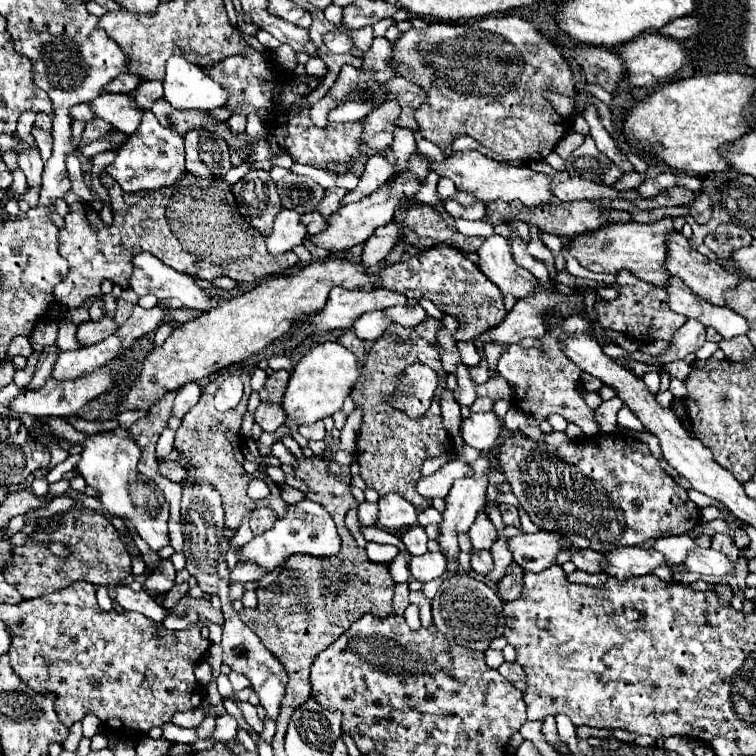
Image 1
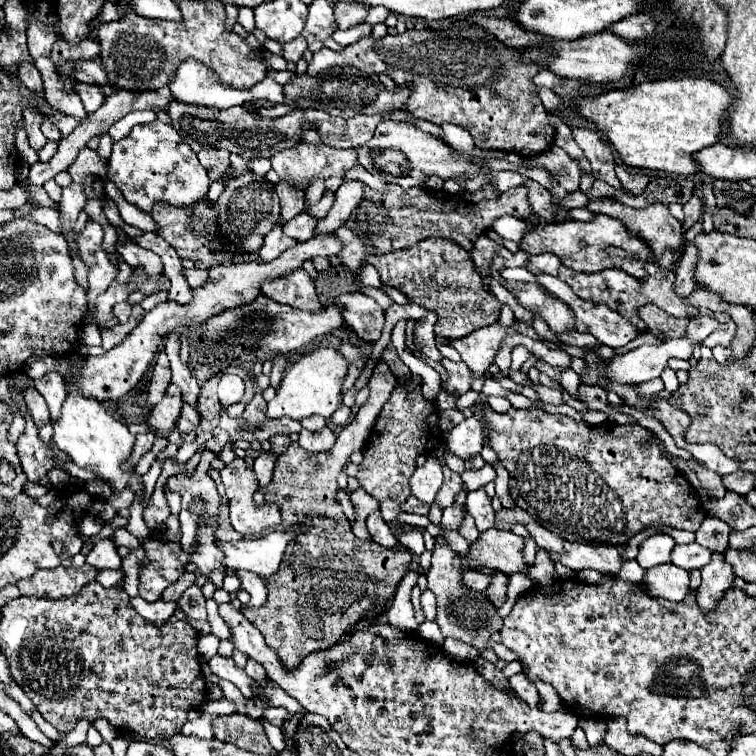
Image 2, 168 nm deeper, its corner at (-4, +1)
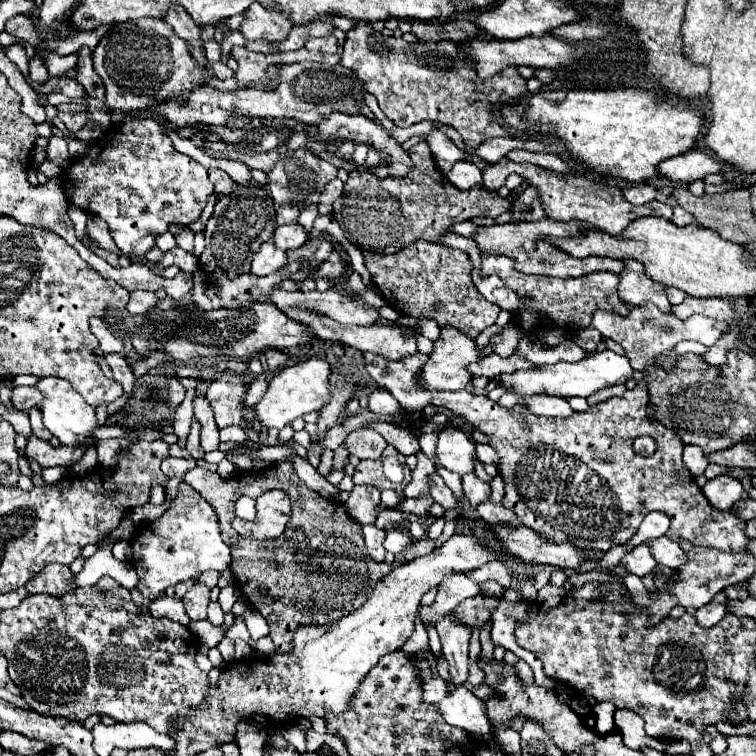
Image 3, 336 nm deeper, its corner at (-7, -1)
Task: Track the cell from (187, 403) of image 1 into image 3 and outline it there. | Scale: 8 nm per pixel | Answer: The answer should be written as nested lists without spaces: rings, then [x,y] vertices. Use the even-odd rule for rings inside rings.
[[[193,420],[193,424],[191,424],[191,434],[189,434],[189,438],[187,438],[185,448],[189,450],[189,454],[191,454],[193,458],[203,458],[203,456],[205,456],[201,444],[199,444],[199,422],[197,422],[197,420]]]

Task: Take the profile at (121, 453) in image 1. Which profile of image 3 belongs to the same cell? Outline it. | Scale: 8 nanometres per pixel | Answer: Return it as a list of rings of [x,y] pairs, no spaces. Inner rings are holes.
[[[53,376],[41,378],[35,386],[45,394],[45,398],[39,402],[39,408],[43,412],[45,428],[55,438],[59,438],[59,442],[65,444],[65,446],[89,448],[89,440],[93,438],[93,430],[99,428],[99,422],[97,422],[97,416],[95,416],[95,408],[89,406],[85,402],[85,398],[81,398],[81,394],[77,394],[73,390],[73,386],[63,378],[53,378]]]

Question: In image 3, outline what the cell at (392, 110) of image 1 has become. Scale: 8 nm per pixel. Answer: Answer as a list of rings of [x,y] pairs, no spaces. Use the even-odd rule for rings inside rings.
[[[287,150],[285,154],[279,156],[279,162],[275,164],[273,172],[267,172],[269,176],[269,190],[271,190],[271,196],[273,200],[279,204],[279,202],[289,202],[297,208],[307,208],[309,204],[317,204],[319,202],[319,196],[323,192],[323,188],[333,180],[337,178],[337,166],[329,164],[327,160],[323,160],[321,156],[317,156],[315,152],[311,150]]]

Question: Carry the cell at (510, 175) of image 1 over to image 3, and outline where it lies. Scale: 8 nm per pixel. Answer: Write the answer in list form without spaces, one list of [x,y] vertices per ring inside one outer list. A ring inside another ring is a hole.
[[[333,112],[329,116],[329,120],[323,120],[317,126],[319,126],[319,138],[311,140],[307,150],[317,150],[317,154],[321,154],[321,158],[327,158],[327,162],[333,162],[339,168],[345,168],[349,172],[365,168],[371,174],[379,176],[379,178],[387,178],[387,176],[401,176],[403,178],[413,168],[409,152],[403,150],[403,146],[387,130],[383,130],[377,124],[373,124],[365,116],[359,116],[359,114],[357,116],[349,116],[349,114]],[[367,150],[375,150],[383,158],[367,160]]]

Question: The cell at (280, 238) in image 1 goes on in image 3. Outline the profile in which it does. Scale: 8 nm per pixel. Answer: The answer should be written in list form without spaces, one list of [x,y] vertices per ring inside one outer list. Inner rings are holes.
[[[265,242],[261,244],[261,250],[255,254],[253,262],[251,262],[251,272],[257,276],[265,276],[271,274],[273,270],[279,270],[281,266],[285,266],[287,262],[287,252],[277,248],[275,242]]]

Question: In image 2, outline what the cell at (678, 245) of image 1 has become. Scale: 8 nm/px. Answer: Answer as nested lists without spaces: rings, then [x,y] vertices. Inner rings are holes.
[[[596,198],[596,200],[590,200],[590,202],[586,204],[586,208],[588,208],[590,212],[594,212],[594,214],[606,214],[606,216],[610,216],[610,218],[620,220],[620,222],[630,230],[630,234],[632,234],[632,236],[638,236],[640,240],[644,240],[644,242],[648,244],[648,248],[652,250],[652,254],[658,256],[658,258],[660,258],[668,248],[678,248],[678,246],[682,244],[682,236],[684,236],[682,226],[680,226],[680,222],[670,214],[670,210],[668,210],[666,204],[650,204],[650,206],[638,210],[638,208],[624,206],[622,202],[616,202],[616,200],[612,200],[612,198]]]

